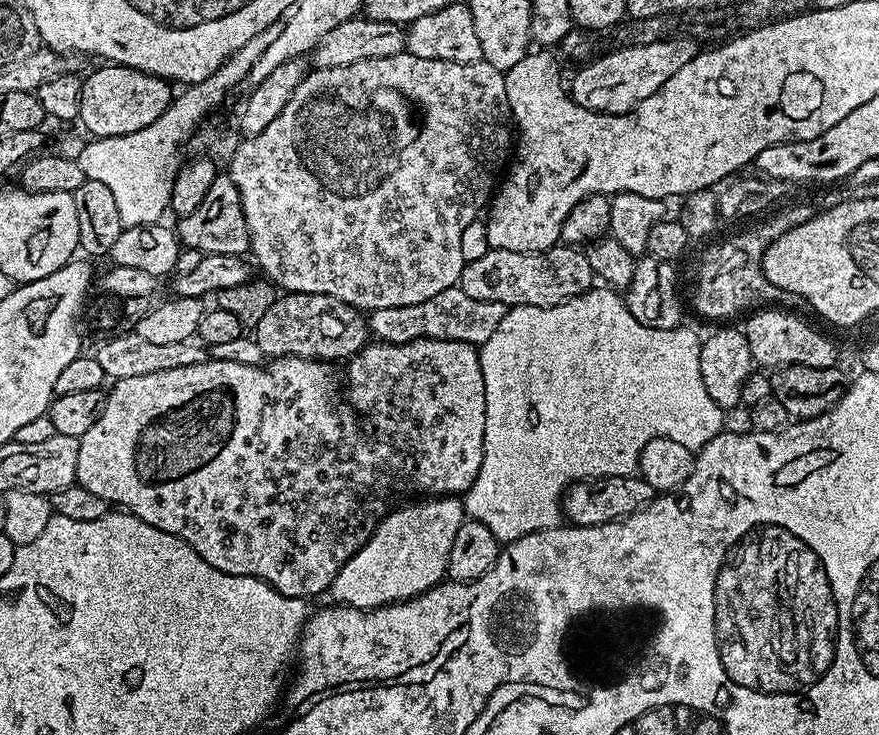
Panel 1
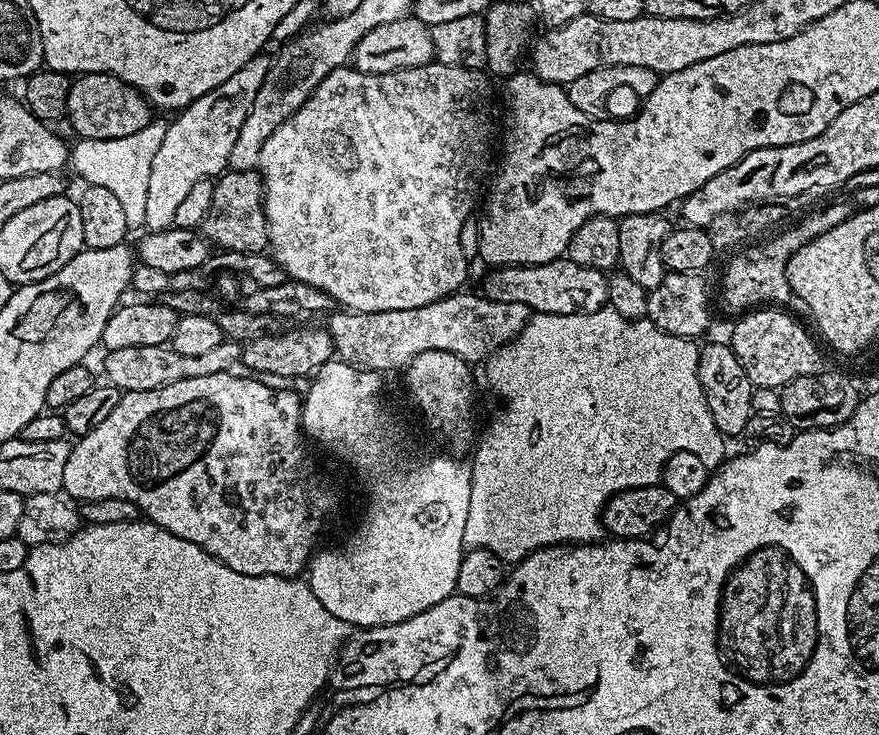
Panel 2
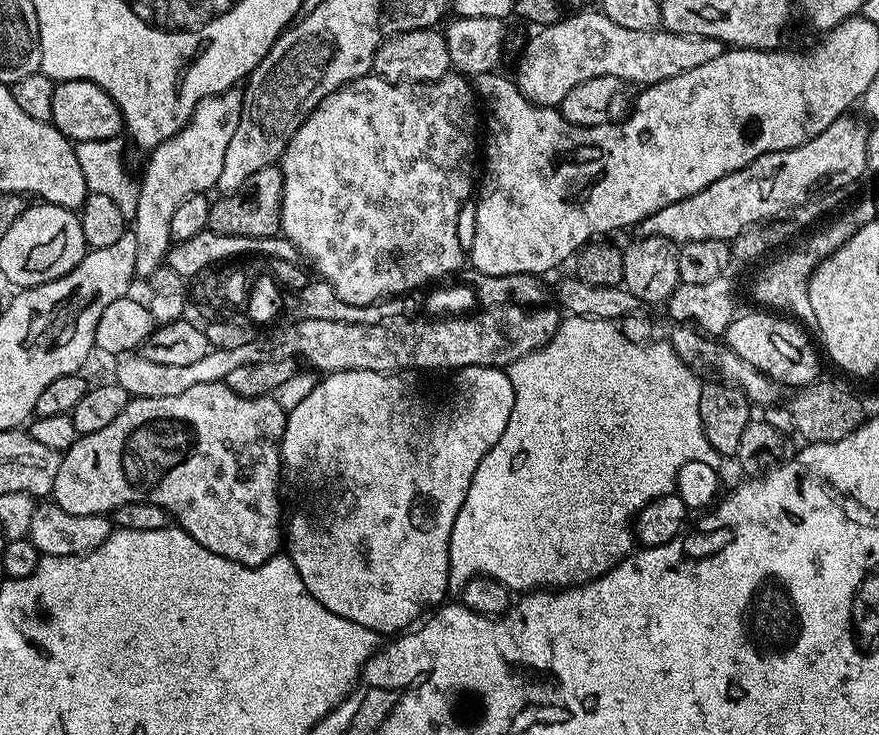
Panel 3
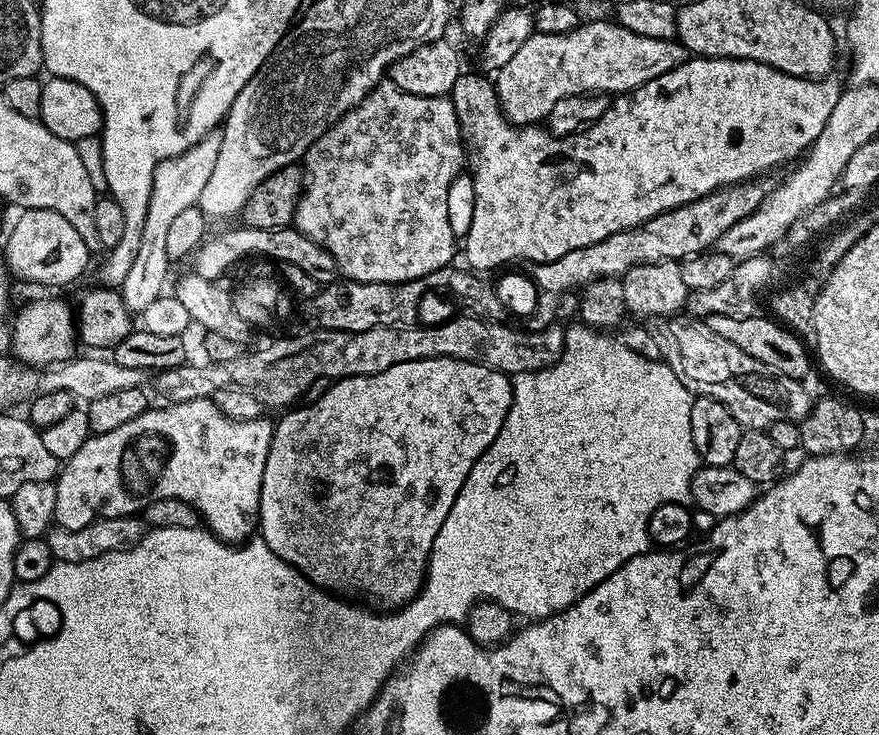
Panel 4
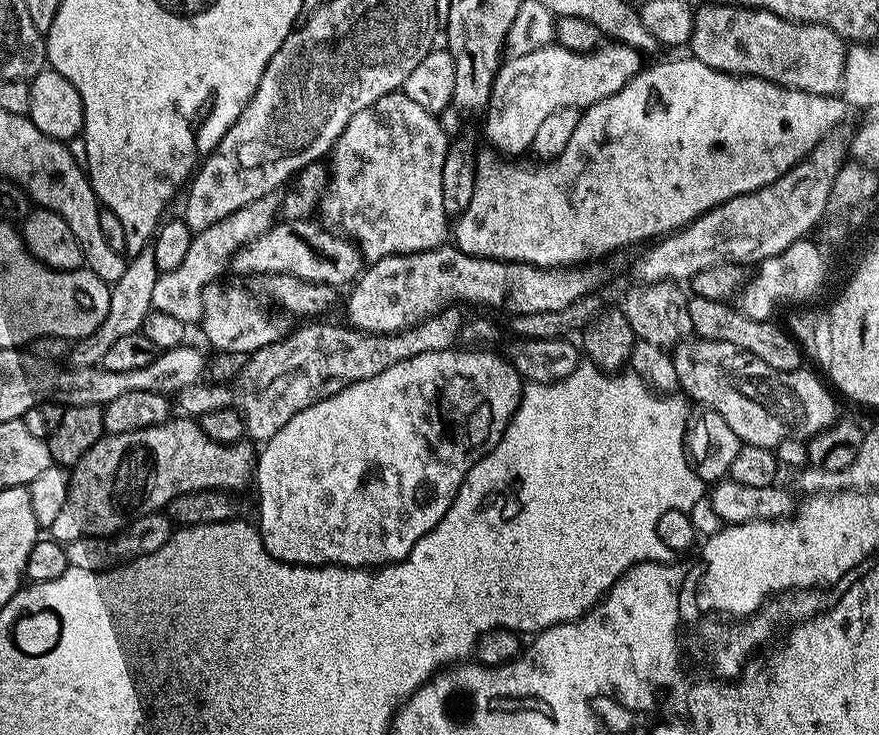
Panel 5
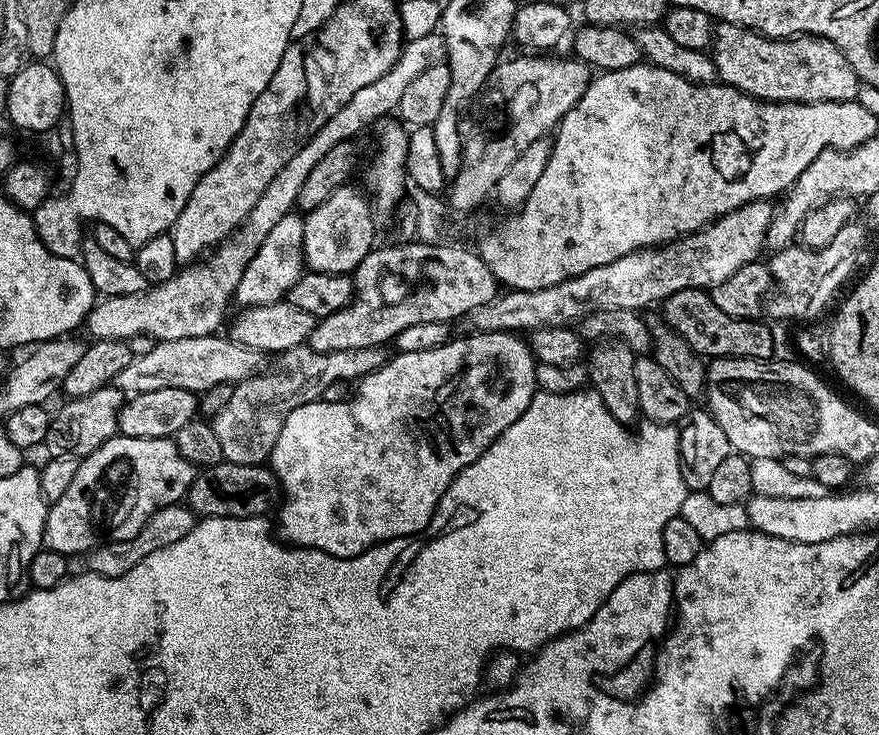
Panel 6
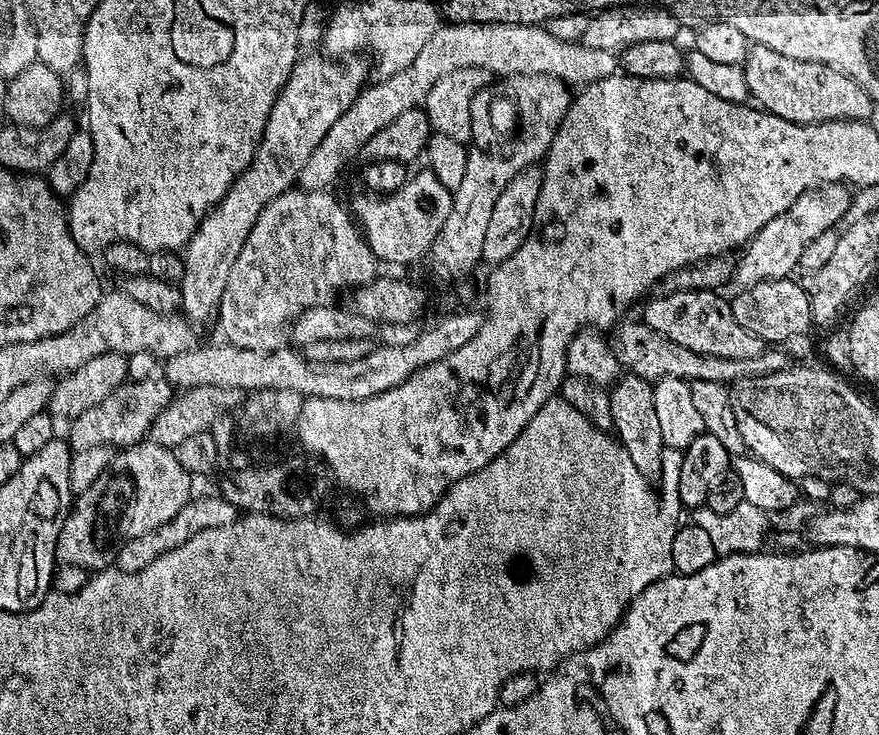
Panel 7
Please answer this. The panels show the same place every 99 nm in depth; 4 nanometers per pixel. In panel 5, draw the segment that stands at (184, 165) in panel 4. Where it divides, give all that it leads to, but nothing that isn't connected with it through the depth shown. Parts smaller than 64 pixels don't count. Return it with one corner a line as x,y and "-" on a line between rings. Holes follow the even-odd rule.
140,250
135,253
136,257
128,260
126,274
116,284
111,285
110,310
102,322
102,326
93,336
87,336
75,345
72,352
71,363
77,368
90,368
99,365
100,360
118,342
118,338
126,338
126,334
134,334
141,331
143,320
146,319
152,307
152,295
154,284
158,275
156,270
156,256
150,250

